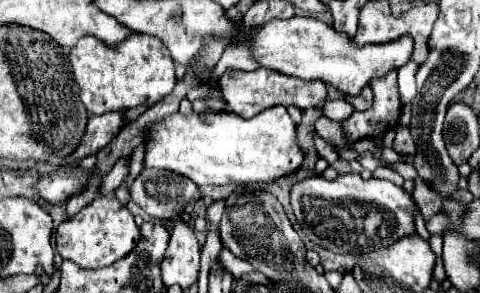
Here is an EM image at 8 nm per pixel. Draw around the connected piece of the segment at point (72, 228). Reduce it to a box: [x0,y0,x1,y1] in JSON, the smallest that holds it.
[57,196,139,268]

